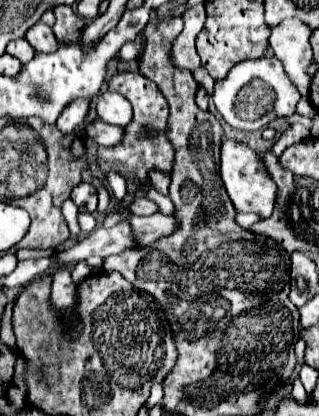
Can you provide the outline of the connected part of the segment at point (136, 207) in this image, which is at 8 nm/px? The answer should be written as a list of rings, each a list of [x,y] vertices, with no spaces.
[[[134,197],[126,205],[130,207],[130,213],[134,213],[134,215],[152,215],[152,213],[158,211],[158,207],[152,201],[144,199],[144,197]]]

